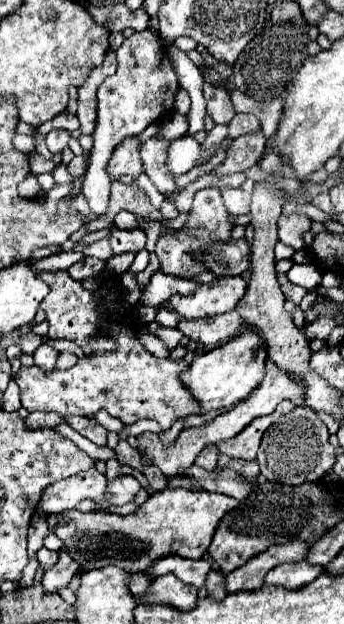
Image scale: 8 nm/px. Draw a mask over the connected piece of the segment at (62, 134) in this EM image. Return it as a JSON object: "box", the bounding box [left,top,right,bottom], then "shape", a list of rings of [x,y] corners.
{"box":[46,130,70,154],"shape":[[[52,130],[48,136],[46,136],[46,146],[52,154],[58,154],[64,150],[64,146],[68,144],[70,140],[70,132],[68,130]]]}

